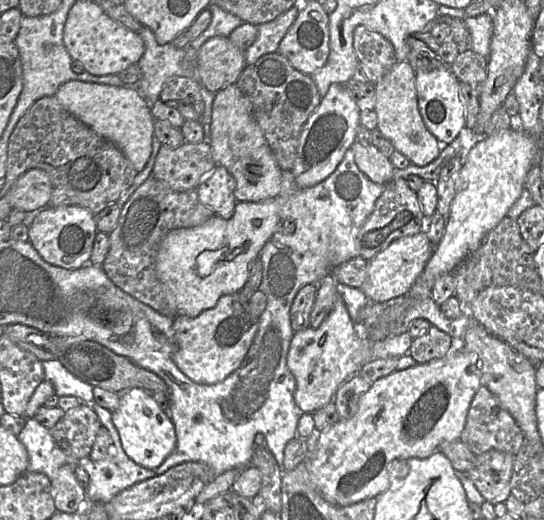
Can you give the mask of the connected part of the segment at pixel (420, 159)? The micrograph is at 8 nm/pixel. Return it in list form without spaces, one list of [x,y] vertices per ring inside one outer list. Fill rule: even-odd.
[[[407,60],[397,62],[391,70],[375,84],[377,128],[388,139],[395,150],[405,155],[412,164],[425,166],[435,160],[447,143],[439,141],[426,127],[419,112],[416,90],[416,71]]]

